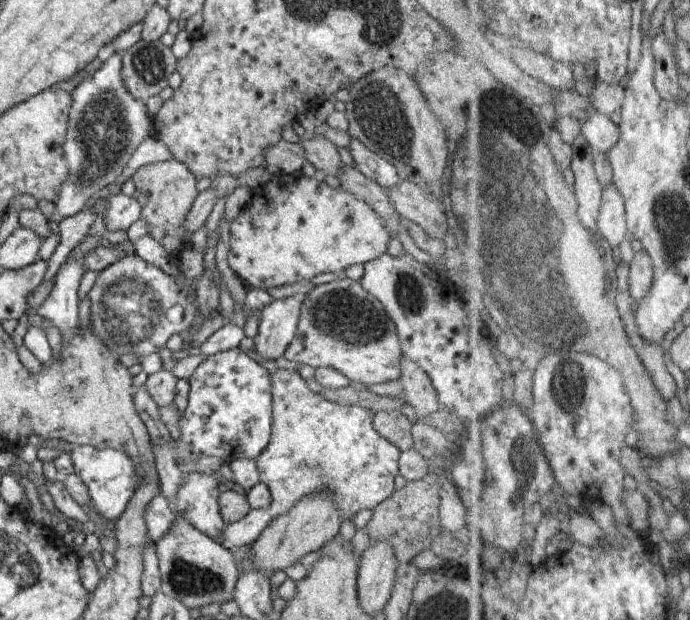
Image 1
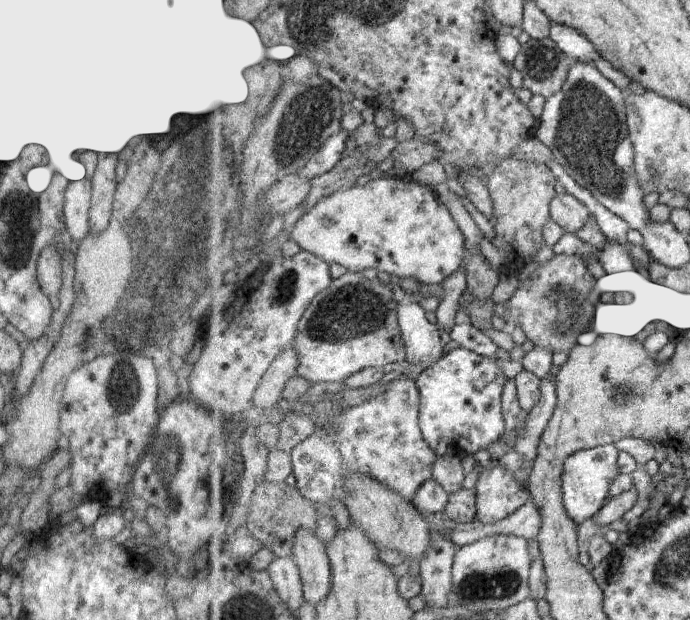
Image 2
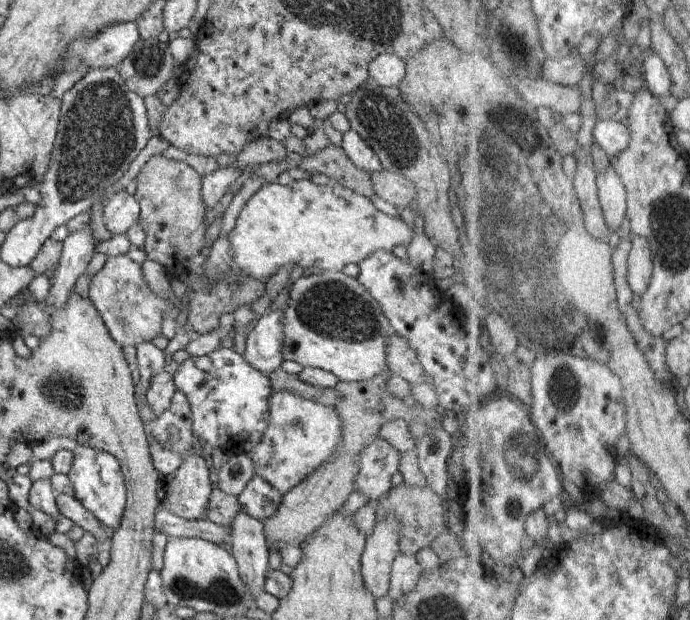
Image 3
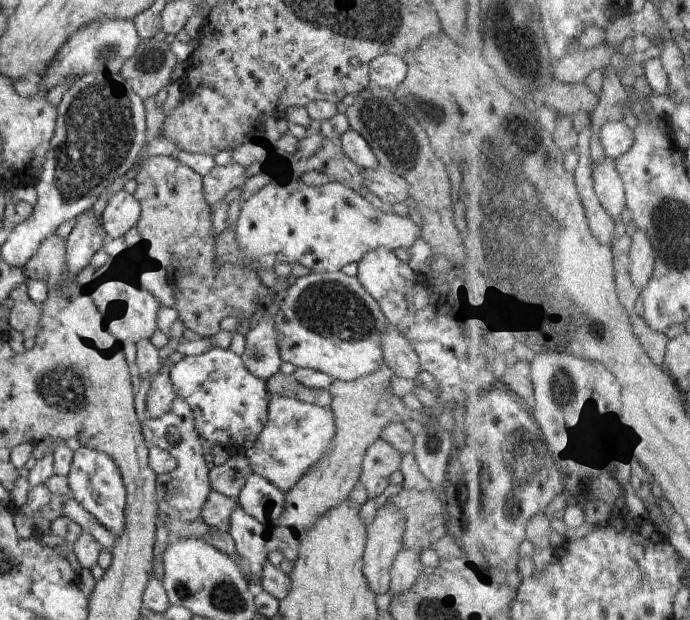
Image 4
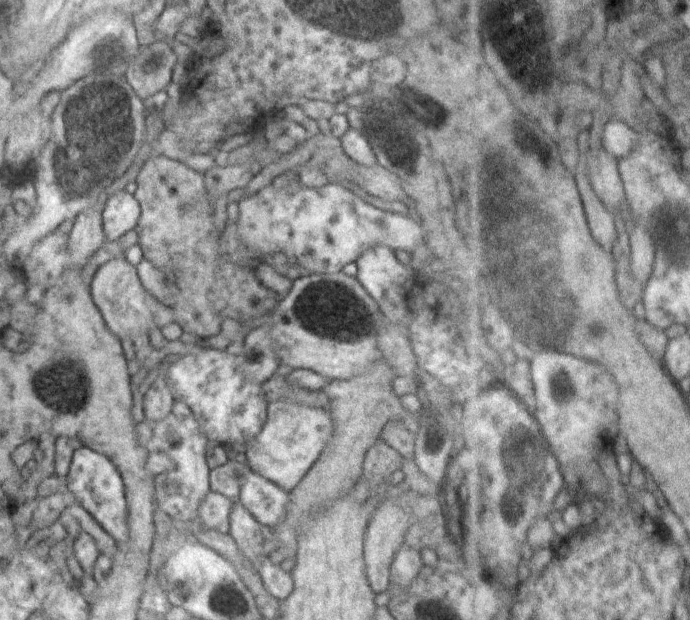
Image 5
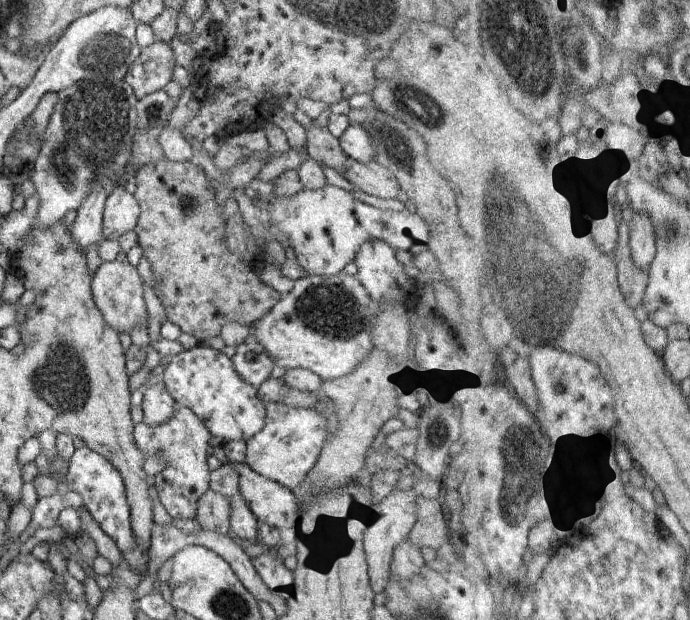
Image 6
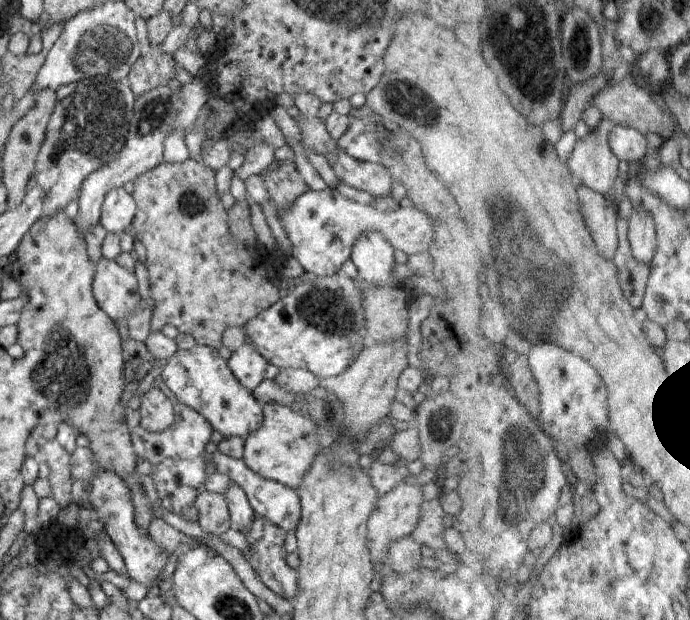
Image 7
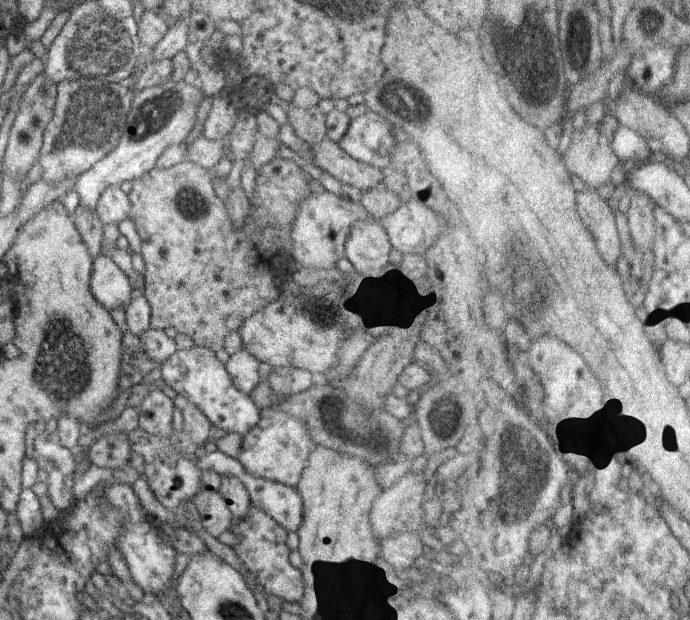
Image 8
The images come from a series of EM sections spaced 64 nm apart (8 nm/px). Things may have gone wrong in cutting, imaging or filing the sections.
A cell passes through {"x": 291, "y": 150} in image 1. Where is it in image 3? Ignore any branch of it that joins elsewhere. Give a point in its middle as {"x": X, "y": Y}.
{"x": 266, "y": 150}

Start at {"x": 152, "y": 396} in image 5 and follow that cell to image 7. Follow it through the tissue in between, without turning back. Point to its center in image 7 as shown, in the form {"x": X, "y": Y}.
{"x": 156, "y": 409}

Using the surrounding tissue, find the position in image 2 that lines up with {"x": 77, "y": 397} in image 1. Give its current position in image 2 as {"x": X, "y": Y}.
{"x": 612, "y": 397}

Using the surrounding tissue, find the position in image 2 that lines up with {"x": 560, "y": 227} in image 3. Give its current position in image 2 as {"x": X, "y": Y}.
{"x": 129, "y": 227}

